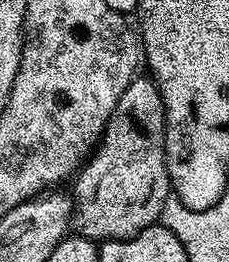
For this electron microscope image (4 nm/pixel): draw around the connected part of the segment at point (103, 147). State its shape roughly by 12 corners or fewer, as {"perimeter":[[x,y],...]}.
{"perimeter":[[140,73],[72,185],[83,239],[132,239],[170,184],[164,102]]}

